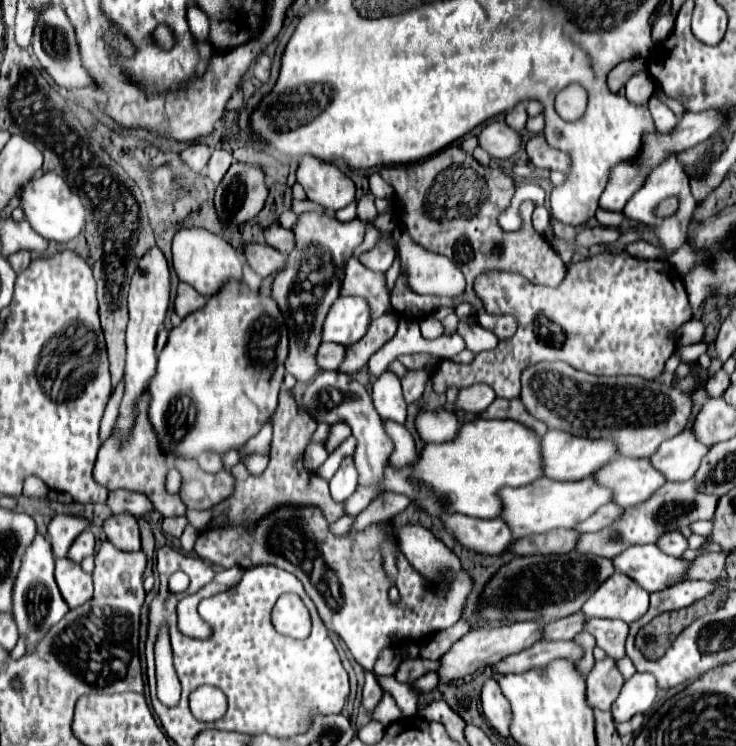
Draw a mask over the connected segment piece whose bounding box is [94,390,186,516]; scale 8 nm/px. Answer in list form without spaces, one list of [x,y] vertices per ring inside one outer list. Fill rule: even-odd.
[[[146,390],[144,400],[140,400],[140,416],[136,416],[136,432],[132,432],[132,440],[128,440],[128,444],[120,444],[116,436],[110,436],[98,452],[94,478],[108,490],[128,488],[144,492],[162,516],[184,516],[186,504],[180,500],[180,494],[170,494],[164,484],[168,474],[168,456],[160,452],[156,432],[152,432],[152,424],[148,424],[148,404],[150,404],[150,392]]]

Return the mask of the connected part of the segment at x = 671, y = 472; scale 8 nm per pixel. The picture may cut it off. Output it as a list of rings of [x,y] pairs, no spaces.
[[[684,430],[672,440],[660,444],[660,448],[648,458],[650,464],[664,474],[666,482],[684,482],[690,480],[710,448],[696,442],[692,430]]]

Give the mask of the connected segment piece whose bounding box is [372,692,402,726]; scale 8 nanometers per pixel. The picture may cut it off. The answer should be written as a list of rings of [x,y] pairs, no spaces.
[[[386,692],[386,694],[382,696],[382,700],[380,700],[380,704],[376,706],[376,710],[372,712],[372,718],[378,720],[378,722],[382,722],[384,726],[388,726],[390,722],[400,720],[400,718],[402,718],[402,712],[400,712],[400,708],[396,706],[394,698]]]

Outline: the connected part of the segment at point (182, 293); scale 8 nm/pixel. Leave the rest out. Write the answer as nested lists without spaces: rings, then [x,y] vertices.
[[[178,284],[178,294],[176,294],[176,300],[174,300],[174,312],[180,316],[180,318],[186,318],[190,312],[202,308],[206,302],[206,298],[202,294],[198,294],[192,286],[188,284]]]

